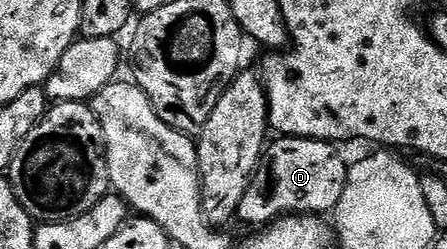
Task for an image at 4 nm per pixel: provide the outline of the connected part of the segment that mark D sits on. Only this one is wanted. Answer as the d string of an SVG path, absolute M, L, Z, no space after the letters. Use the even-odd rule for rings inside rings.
M284 136L275 141L262 153L252 182L248 190L244 190L237 219L246 224L258 224L254 226L265 226L291 214L333 213L340 202L340 194L344 194L348 160L328 140Z

